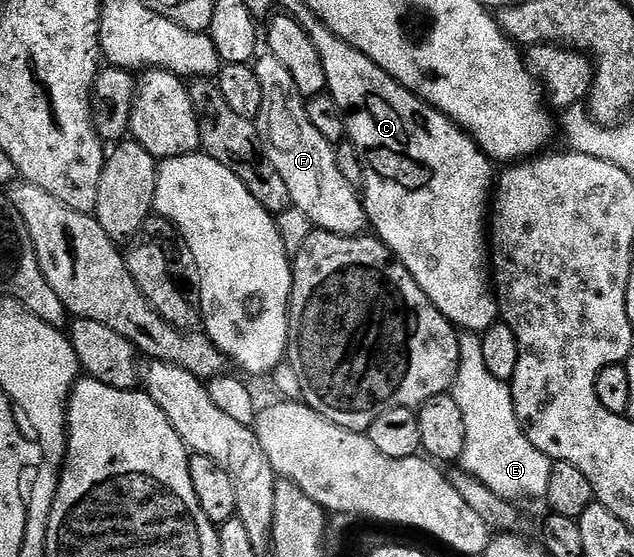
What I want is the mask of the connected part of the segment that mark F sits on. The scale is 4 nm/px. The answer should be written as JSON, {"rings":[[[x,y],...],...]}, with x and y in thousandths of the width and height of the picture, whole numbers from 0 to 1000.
{"rings":[[[421,93],[402,106],[401,124],[407,151],[413,151],[413,194],[402,203],[401,217],[416,260],[415,282],[421,296],[431,298],[438,316],[451,323],[456,364],[483,381],[494,408],[528,420],[573,422],[574,404],[579,408],[584,399],[576,364],[571,355],[568,364],[563,336],[554,334],[546,316],[533,309],[525,257],[511,250],[508,237],[489,223],[486,192],[464,151],[464,136],[457,136],[450,118]]]}

